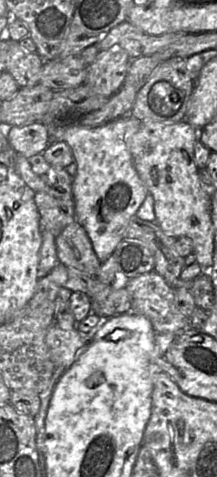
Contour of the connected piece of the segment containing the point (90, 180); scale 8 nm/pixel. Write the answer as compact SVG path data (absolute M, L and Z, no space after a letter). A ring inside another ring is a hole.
M129 113L97 127L70 127L62 136L77 163L73 180L76 221L85 229L101 262L110 257L124 239L126 227L149 193L134 167L128 148L129 138L141 124Z

